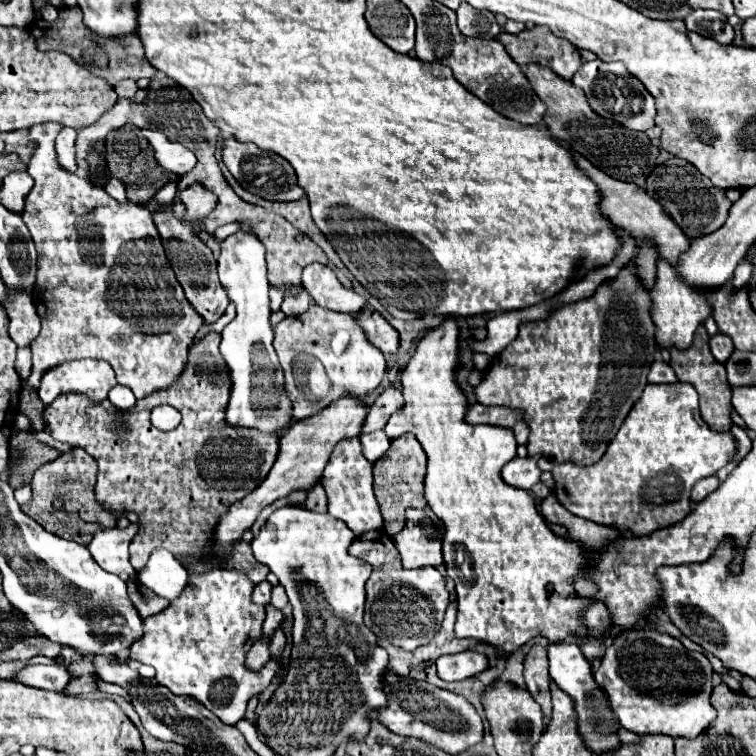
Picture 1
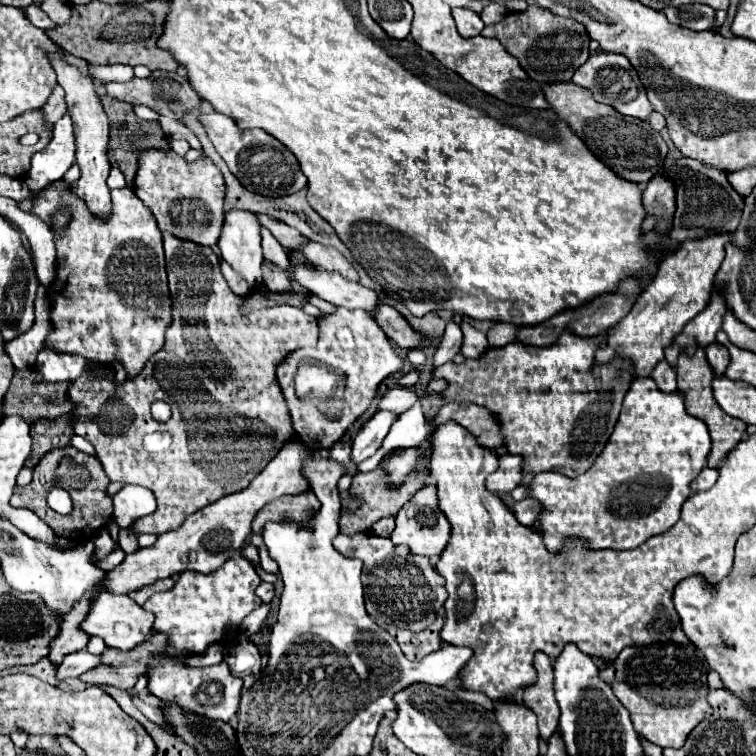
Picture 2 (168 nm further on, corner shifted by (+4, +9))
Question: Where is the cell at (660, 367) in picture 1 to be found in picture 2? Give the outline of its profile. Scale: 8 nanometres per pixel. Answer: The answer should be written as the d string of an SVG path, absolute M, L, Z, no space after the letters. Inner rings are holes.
M660 360L656 364L656 368L652 370L650 378L656 380L656 384L658 384L658 388L662 392L674 392L676 390L676 372L666 360Z

